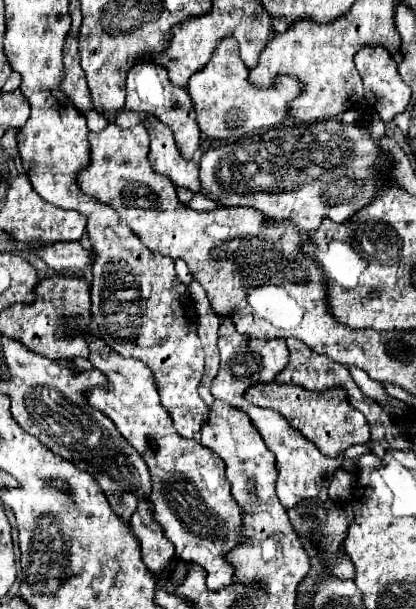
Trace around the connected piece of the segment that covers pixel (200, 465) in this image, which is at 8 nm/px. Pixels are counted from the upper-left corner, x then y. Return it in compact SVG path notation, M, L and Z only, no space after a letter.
M88 338L88 342L90 342L88 344L90 346L90 362L94 364L94 368L102 370L108 378L106 386L96 386L96 388L88 390L88 396L86 396L88 404L92 408L104 412L116 424L118 432L146 460L146 464L150 468L150 476L152 476L152 486L154 486L152 494L150 494L150 502L154 504L154 520L162 526L166 538L176 546L176 556L186 560L186 562L196 562L198 566L202 566L208 572L208 576L206 576L208 590L220 590L224 586L236 584L238 580L234 580L234 566L228 564L226 554L232 548L236 548L236 544L240 544L244 540L244 536L242 536L244 510L238 506L238 502L230 494L230 486L228 486L228 480L224 476L224 462L212 450L204 448L200 442L182 438L174 430L170 414L160 404L152 372L148 370L148 366L144 366L144 362L116 354L100 338Z

